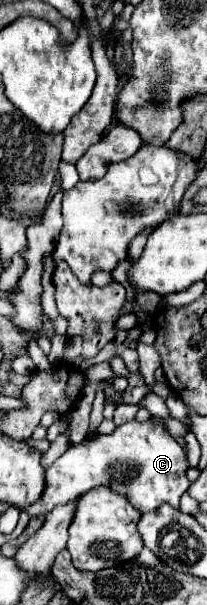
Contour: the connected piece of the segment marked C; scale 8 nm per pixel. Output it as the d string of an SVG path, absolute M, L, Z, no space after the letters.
M152 417L144 423L128 421L116 427L110 435L94 435L84 443L72 443L68 451L46 469L44 495L24 511L32 517L46 515L52 511L52 507L68 503L88 493L88 489L100 485L108 485L114 491L128 495L132 505L138 507L142 513L154 511L162 503L178 507L182 493L190 487L186 471L188 461L184 457L184 449L172 439L162 419Z

